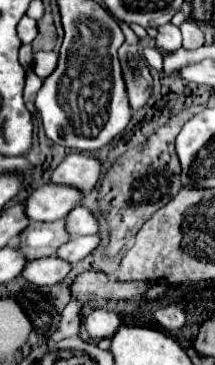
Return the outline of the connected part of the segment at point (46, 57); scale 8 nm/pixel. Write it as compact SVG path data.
M37 52L35 54L35 74L41 78L47 78L57 66L57 54L55 52Z

